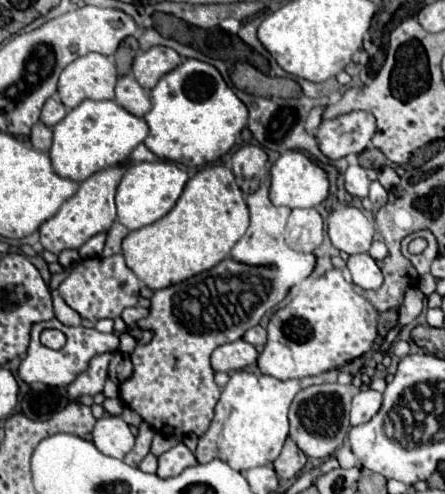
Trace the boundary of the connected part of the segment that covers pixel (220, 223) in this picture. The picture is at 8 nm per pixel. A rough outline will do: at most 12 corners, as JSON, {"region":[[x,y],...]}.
{"region":[[206,166],[164,218],[124,238],[160,290],[216,266],[244,236],[232,170]]}

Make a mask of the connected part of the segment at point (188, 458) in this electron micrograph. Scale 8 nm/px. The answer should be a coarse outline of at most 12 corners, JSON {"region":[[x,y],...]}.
{"region":[[184,442],[158,458],[158,476],[178,476],[196,466],[194,452]]}

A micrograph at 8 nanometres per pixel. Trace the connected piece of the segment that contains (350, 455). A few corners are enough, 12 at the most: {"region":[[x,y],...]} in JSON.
{"region":[[342,446],[334,456],[342,468],[358,464],[354,452]]}

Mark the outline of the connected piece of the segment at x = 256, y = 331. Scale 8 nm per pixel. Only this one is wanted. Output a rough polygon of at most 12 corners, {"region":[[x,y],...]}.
{"region":[[254,326],[244,340],[254,346],[264,346],[268,334],[262,326]]}

